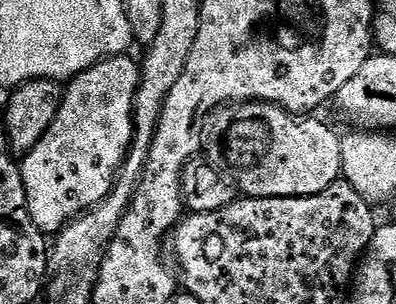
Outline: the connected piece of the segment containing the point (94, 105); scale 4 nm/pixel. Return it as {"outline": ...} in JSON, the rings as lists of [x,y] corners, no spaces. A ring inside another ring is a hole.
{"outline":[[[118,56],[96,62],[64,87],[61,107],[51,128],[43,132],[43,140],[39,140],[39,144],[35,144],[35,148],[31,148],[31,152],[27,152],[19,162],[23,188],[27,192],[27,208],[31,212],[31,220],[41,229],[42,234],[56,235],[58,230],[62,230],[80,214],[93,209],[111,192],[121,165],[129,155],[129,145],[133,142],[133,109],[140,83],[138,59]]]}

